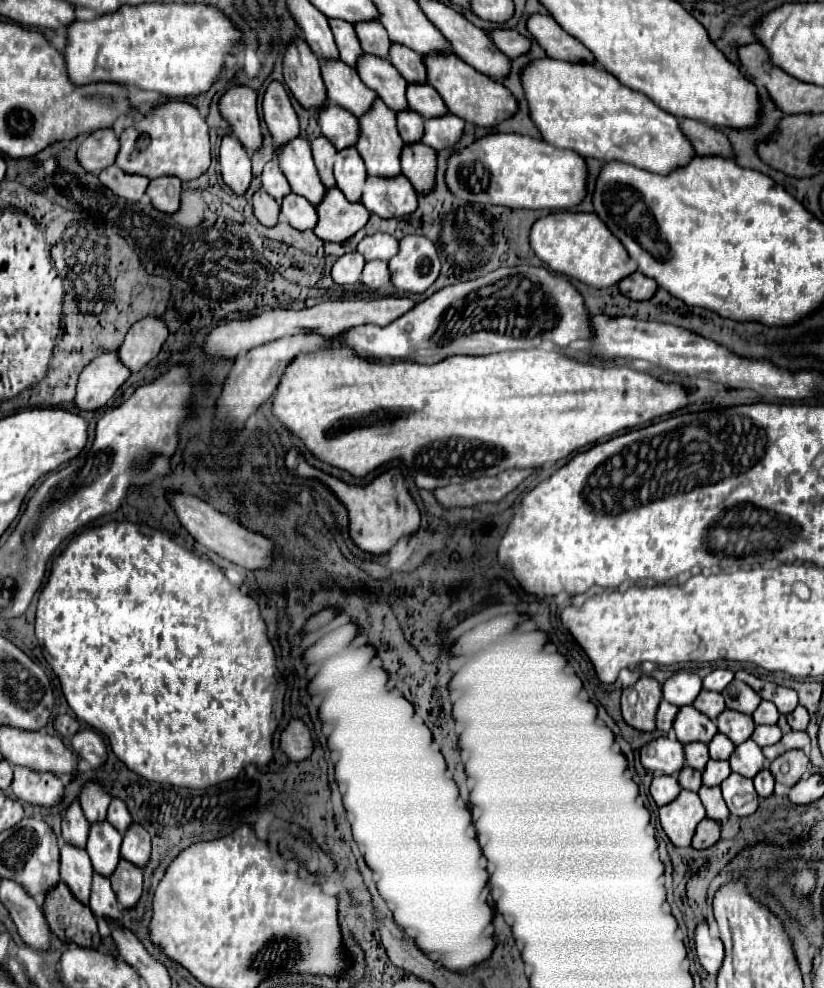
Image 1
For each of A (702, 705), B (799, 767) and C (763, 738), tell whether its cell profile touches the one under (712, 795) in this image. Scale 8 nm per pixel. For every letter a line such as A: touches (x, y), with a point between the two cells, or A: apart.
A: apart
B: apart
C: apart

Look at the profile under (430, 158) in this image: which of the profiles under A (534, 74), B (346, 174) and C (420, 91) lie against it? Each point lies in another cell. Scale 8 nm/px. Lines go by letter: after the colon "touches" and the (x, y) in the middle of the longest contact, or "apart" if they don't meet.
A: apart
B: apart
C: apart

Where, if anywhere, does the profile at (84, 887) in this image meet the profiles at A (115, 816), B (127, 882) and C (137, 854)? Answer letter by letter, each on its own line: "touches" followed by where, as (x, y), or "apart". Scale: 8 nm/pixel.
A: apart
B: apart
C: apart

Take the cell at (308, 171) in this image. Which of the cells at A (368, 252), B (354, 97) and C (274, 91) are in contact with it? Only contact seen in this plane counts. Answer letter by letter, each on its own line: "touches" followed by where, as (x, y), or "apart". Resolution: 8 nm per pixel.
A: apart
B: apart
C: touches (288, 142)

